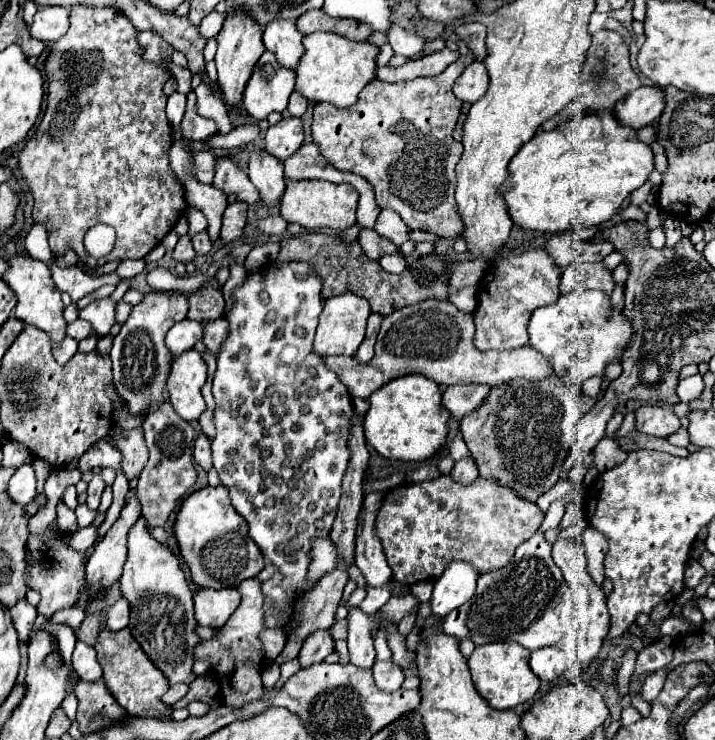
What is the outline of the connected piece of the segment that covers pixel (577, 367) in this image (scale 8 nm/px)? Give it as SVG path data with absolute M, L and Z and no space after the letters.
M573 290L565 296L559 296L559 300L555 304L537 308L529 320L529 344L551 360L553 368L557 370L557 376L561 376L561 378L567 376L567 380L563 380L565 384L583 386L583 382L587 378L603 376L605 364L611 358L621 356L629 338L631 338L631 326L629 326L629 320L621 314L621 306L611 308L609 298L599 290L581 290L581 292Z

